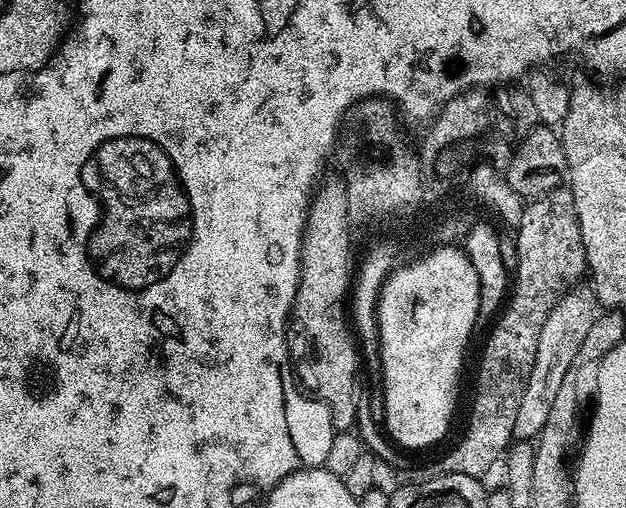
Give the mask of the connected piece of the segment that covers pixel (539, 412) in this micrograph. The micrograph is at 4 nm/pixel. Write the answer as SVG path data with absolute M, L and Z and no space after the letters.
M579 283L574 288L567 289L552 307L548 319L544 319L540 327L540 335L536 343L536 359L532 363L532 371L528 375L524 395L520 395L520 408L516 411L514 428L515 438L537 438L538 432L544 427L544 422L548 420L552 402L560 392L564 375L568 375L568 367L574 365L576 351L580 351L580 343L584 343L584 335L592 331L592 323L599 313L600 306L594 290L586 283Z

